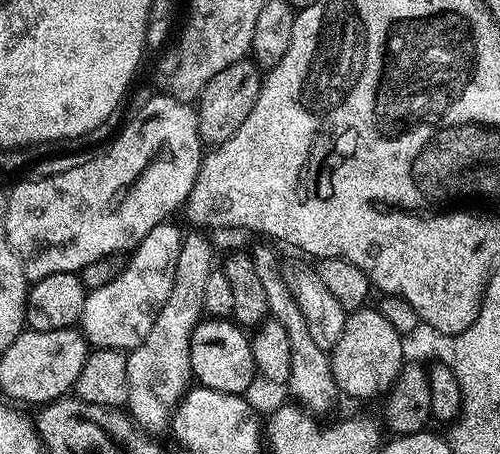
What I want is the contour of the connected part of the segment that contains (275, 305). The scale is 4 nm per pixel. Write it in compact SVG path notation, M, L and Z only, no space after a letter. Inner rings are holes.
M258 247L255 251L252 251L252 260L268 301L269 318L280 321L280 325L284 325L284 333L288 333L288 345L292 349L292 373L288 384L289 394L295 400L305 404L311 412L319 413L318 411L324 410L334 398L339 398L340 395L336 381L332 377L330 355L312 341L300 305L294 299L291 284L289 282L286 284L286 279L282 276L281 269L278 268L277 253L270 247Z

